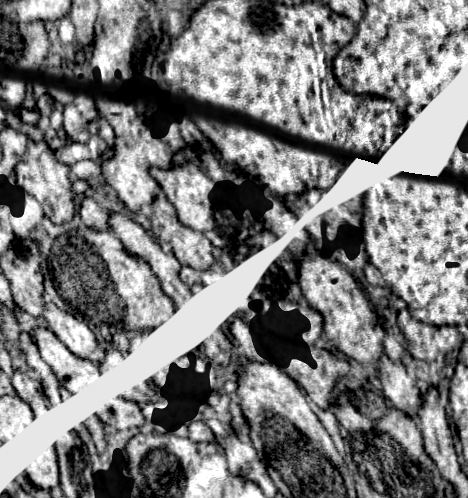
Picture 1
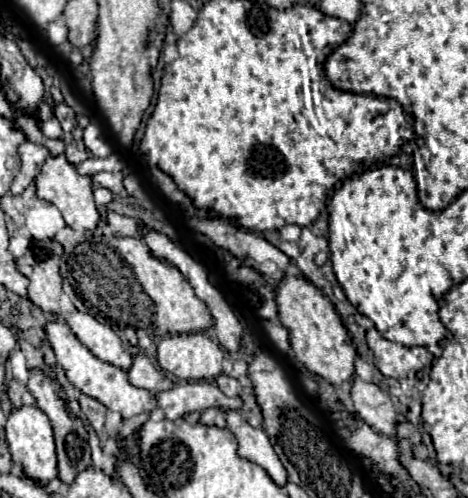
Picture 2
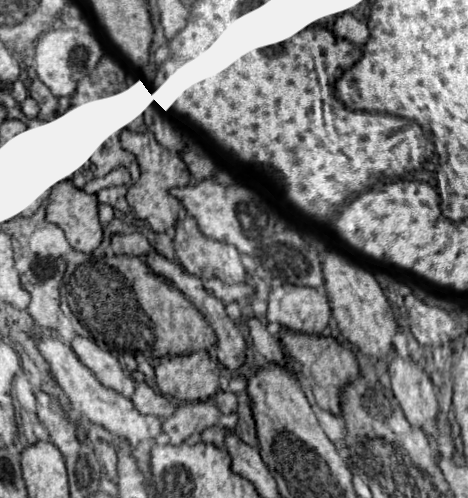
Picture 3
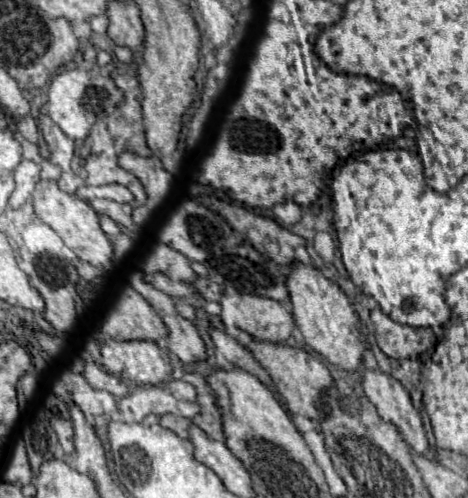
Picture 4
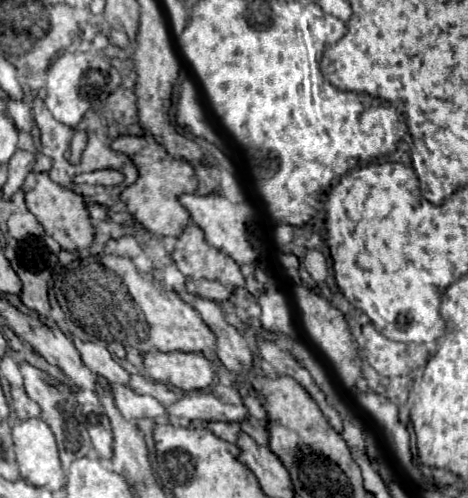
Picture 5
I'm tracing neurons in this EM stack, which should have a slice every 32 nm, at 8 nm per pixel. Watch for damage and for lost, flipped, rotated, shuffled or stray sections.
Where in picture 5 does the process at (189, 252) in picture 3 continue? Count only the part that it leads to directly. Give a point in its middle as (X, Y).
(195, 258)

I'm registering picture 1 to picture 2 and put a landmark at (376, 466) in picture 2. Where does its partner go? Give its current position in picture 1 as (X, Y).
(406, 455)

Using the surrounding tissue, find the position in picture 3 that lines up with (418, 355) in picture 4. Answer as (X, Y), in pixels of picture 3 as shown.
(450, 341)

